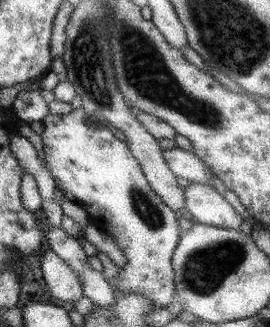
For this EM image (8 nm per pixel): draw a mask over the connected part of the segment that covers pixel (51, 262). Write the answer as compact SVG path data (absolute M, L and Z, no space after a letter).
M51 250L46 251L41 255L39 266L51 298L58 298L63 302L75 302L82 296L82 288L75 270L67 266L57 254Z

